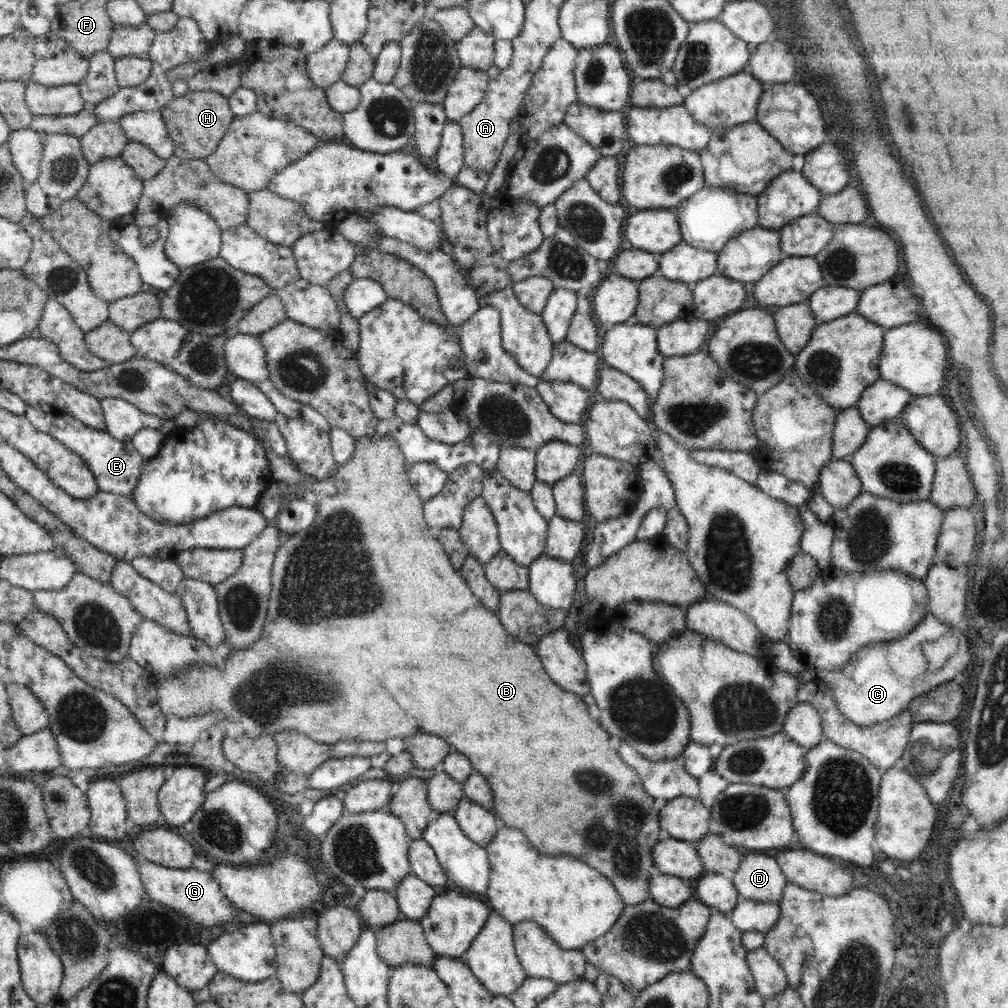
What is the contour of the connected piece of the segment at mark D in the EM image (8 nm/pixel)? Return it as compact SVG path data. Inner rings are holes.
M762 854L744 857L740 861L738 870L734 872L732 882L740 897L763 903L778 903L780 898L782 898L784 887L789 883L777 861L774 858L770 858L770 856L764 856Z

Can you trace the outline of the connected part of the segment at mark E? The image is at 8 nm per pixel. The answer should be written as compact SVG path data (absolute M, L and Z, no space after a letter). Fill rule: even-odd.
M27 405L25 417L39 432L50 434L68 450L75 452L86 462L86 466L93 472L96 482L102 491L109 493L132 495L138 486L138 478L142 474L143 456L133 448L131 442L119 442L105 431L98 431L86 426L73 416L47 413L36 407Z

